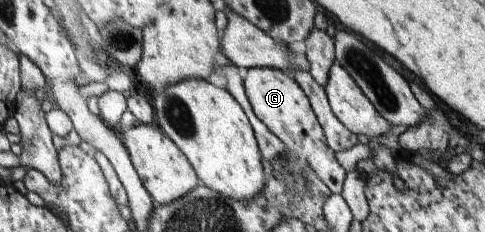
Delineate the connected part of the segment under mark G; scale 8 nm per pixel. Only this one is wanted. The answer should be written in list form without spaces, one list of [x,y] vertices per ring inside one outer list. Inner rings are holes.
[[[249,68],[244,80],[244,89],[255,112],[255,116],[283,142],[294,154],[303,156],[310,168],[330,192],[339,194],[343,190],[346,172],[339,165],[335,152],[326,143],[323,127],[311,108],[309,99],[299,83],[287,71],[275,68]]]

